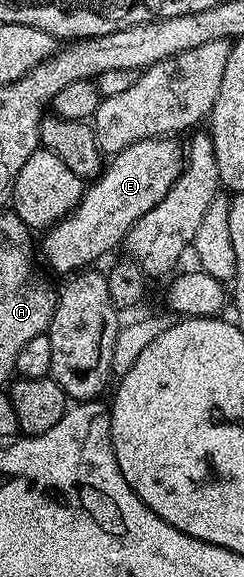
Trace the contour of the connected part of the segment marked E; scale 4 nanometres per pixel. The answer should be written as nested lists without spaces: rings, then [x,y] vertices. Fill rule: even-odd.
[[[173,138],[140,140],[116,153],[110,159],[113,161],[104,165],[101,175],[82,191],[80,202],[48,229],[42,240],[40,237],[39,256],[51,271],[73,274],[96,265],[93,263],[100,256],[124,241],[135,221],[163,202],[167,190],[181,177],[183,167],[183,148],[175,141]]]

